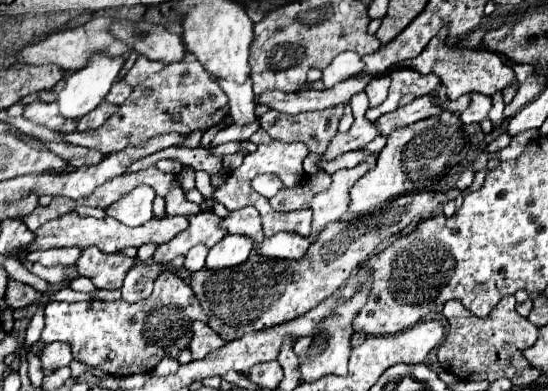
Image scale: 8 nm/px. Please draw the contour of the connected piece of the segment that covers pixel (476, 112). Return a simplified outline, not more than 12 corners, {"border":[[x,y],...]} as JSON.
{"border":[[473,93],[473,105],[461,113],[463,123],[481,123],[487,119],[491,97]]}

